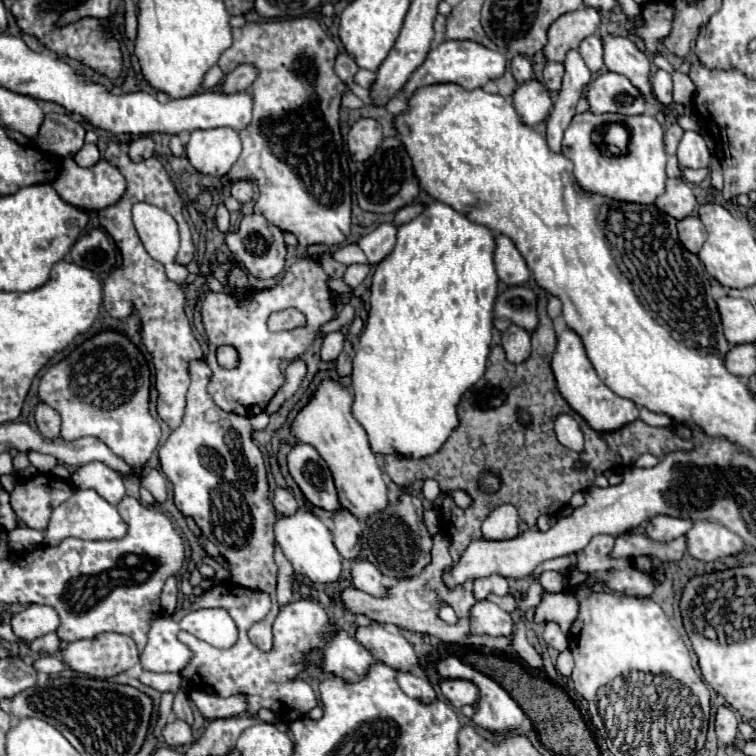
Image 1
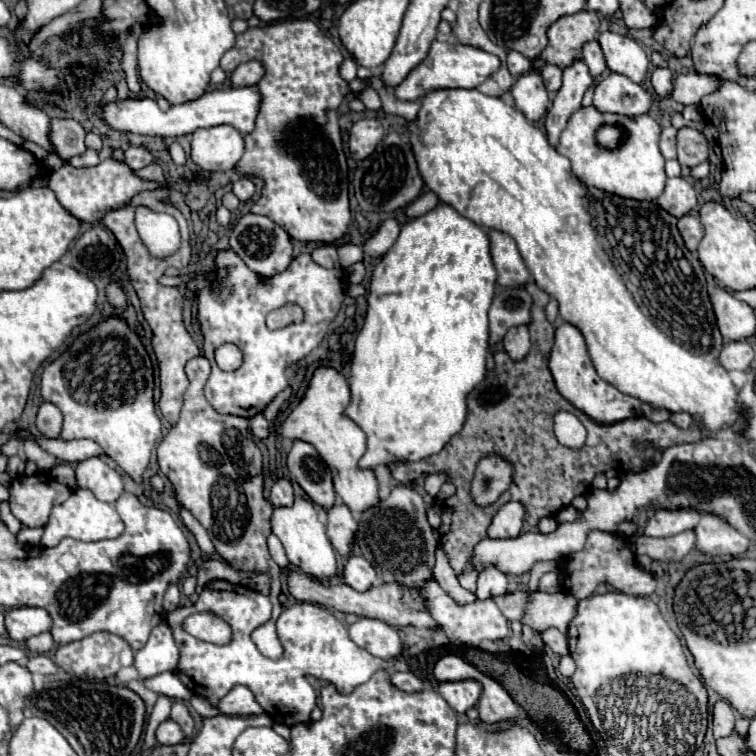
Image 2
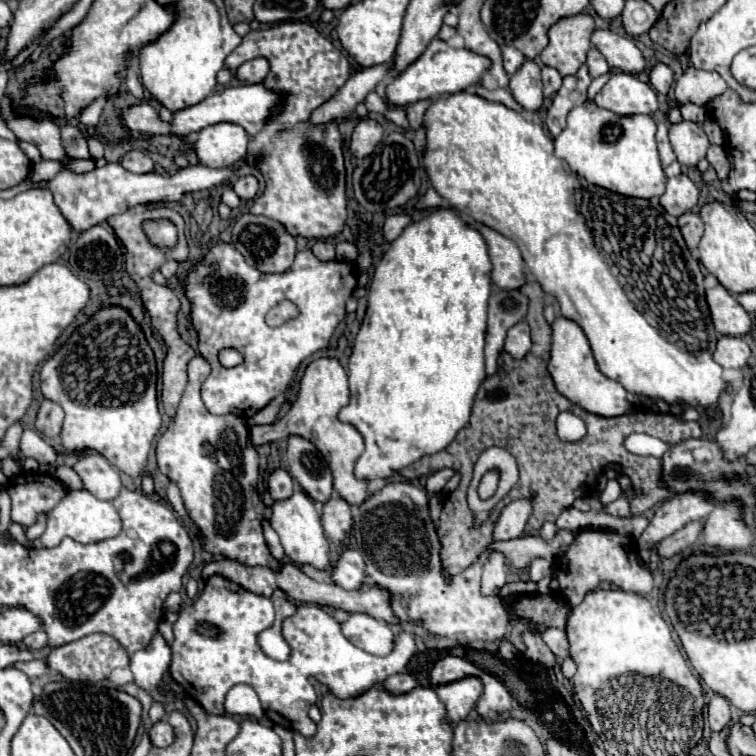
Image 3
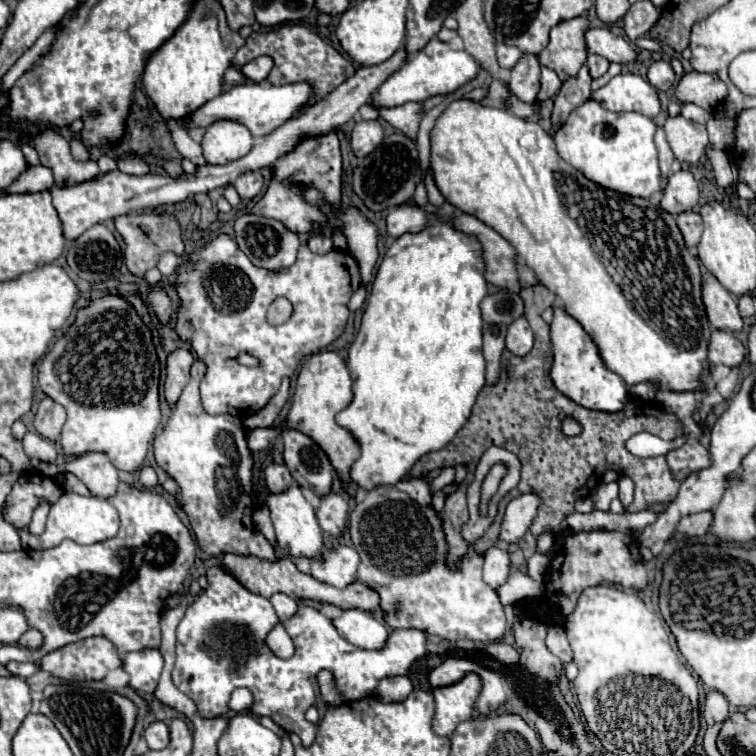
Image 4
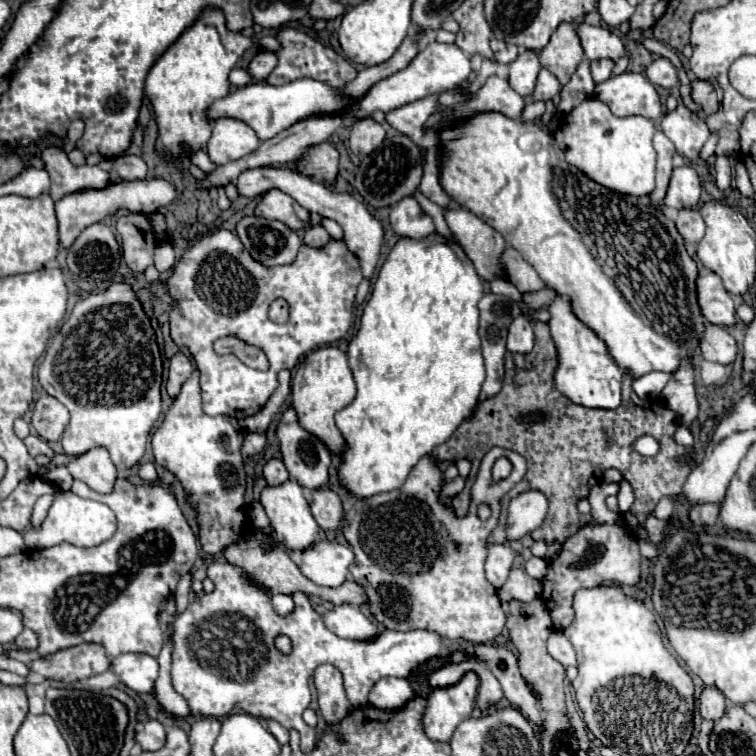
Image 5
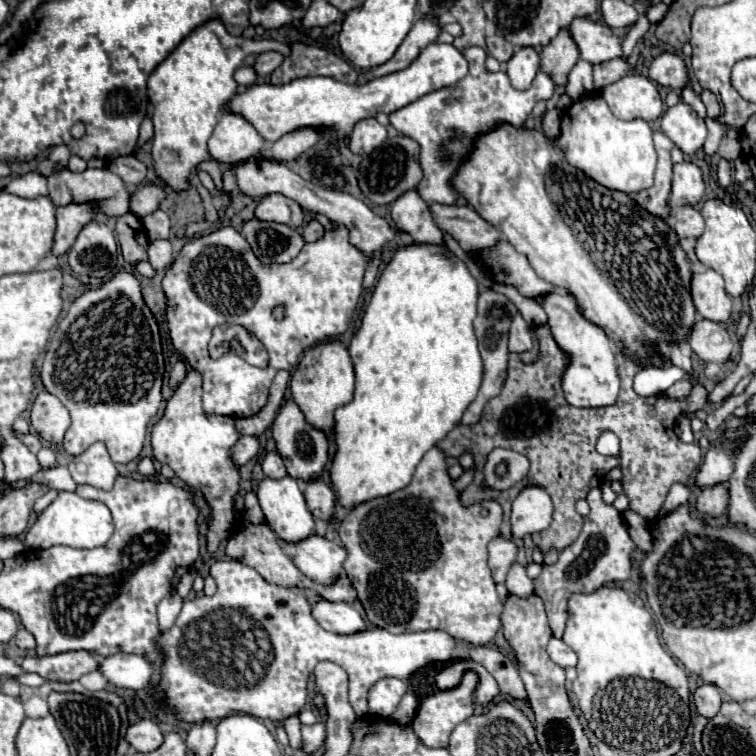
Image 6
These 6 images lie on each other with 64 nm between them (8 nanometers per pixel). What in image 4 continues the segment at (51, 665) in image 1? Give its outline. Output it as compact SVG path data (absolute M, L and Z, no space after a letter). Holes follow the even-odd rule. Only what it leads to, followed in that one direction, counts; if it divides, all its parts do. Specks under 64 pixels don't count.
M8 662L6 668L8 668L14 676L18 676L18 678L28 678L28 676L32 676L34 672L38 672L36 664L24 664L24 662Z

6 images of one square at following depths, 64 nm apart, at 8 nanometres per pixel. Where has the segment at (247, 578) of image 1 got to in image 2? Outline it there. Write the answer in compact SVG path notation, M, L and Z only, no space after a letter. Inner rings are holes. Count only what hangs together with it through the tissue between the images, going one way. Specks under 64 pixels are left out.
M196 356L186 364L186 376L190 386L184 394L184 406L178 422L158 444L158 464L162 474L172 482L178 504L192 512L192 516L206 528L216 552L232 564L232 568L250 572L268 572L272 576L272 618L252 632L252 640L258 650L278 660L284 656L284 648L276 634L276 620L284 612L278 596L282 594L280 566L270 558L266 538L270 534L272 504L262 494L262 452L254 444L248 418L224 416L212 410L206 402L202 388L210 376L210 362L204 356Z

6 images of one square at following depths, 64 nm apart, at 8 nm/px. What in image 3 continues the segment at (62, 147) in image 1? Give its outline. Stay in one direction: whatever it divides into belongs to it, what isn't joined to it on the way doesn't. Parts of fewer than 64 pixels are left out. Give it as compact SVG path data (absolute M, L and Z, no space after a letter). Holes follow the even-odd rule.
M64 124L60 130L62 130L62 140L64 140L68 156L90 158L88 144L86 144L86 134L76 124Z

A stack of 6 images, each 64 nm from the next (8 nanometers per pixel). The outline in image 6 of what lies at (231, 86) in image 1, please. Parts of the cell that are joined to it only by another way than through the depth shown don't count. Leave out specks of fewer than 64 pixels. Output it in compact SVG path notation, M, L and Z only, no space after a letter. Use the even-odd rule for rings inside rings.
M264 52L256 58L254 68L256 68L258 76L268 76L282 64L282 60L284 60L284 56L280 52Z

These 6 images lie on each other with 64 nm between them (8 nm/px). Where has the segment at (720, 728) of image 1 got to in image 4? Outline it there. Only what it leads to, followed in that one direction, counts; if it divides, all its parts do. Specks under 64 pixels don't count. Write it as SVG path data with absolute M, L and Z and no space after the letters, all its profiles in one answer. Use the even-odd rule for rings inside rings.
M708 692L704 700L704 720L708 724L720 724L728 716L728 700L724 698L722 692Z

